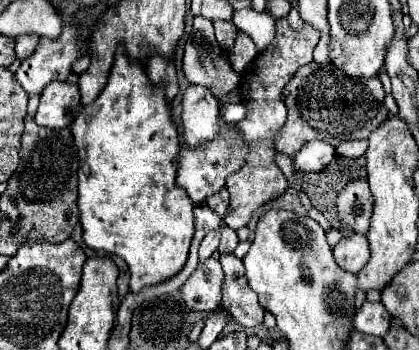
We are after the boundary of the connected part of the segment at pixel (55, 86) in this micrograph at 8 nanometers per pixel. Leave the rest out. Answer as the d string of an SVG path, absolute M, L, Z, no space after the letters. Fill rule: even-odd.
M48 83L40 95L40 105L34 115L34 121L40 127L64 129L70 127L76 115L80 113L80 91L72 83Z

